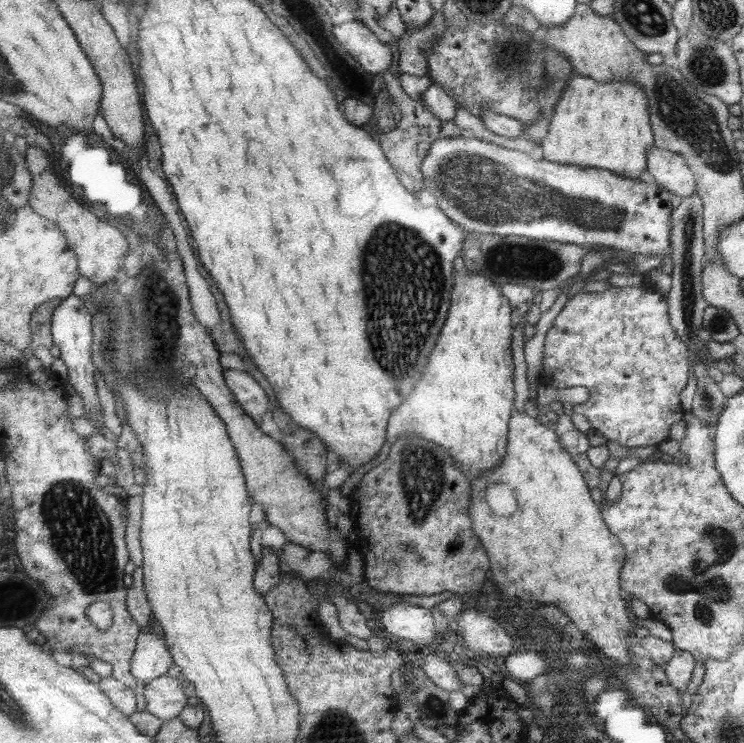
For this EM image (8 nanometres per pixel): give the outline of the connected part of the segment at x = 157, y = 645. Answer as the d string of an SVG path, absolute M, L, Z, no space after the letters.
M153 616L150 617L146 632L137 638L131 662L132 678L143 686L152 679L165 675L173 664L171 654L155 625Z

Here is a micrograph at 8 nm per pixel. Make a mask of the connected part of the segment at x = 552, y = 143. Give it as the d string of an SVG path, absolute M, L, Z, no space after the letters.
M573 73L553 109L547 135L539 144L548 162L599 168L637 180L646 172L647 151L654 145L648 98L641 86L629 79L600 83Z

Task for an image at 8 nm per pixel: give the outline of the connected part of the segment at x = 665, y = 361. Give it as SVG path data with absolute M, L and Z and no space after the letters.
M625 286L625 287L609 287L603 292L585 293L578 292L573 298L567 301L567 305L559 314L555 316L547 334L544 338L543 357L541 357L541 373L539 380L542 386L555 388L555 390L563 390L571 387L582 386L589 391L587 401L575 405L572 413L583 416L591 428L598 430L603 438L607 441L617 442L623 448L634 448L637 446L657 446L662 440L667 439L669 428L673 422L681 419L681 406L679 406L679 392L683 390L685 382L687 382L687 347L681 342L680 337L673 330L671 322L667 322L667 305L665 300L657 294L657 300L639 300L641 294L647 292L647 288L643 286Z

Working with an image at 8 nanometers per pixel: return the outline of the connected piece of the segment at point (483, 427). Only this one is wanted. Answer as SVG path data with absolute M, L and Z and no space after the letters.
M473 272L457 274L453 285L453 306L449 306L449 322L441 330L441 342L425 366L421 382L413 386L413 392L405 397L401 410L389 418L389 442L395 442L397 435L415 434L445 449L459 462L461 473L467 478L481 475L483 470L493 469L507 452L507 420L513 410L513 362L511 362L511 322L512 309L508 299L501 294L500 287L487 278Z

